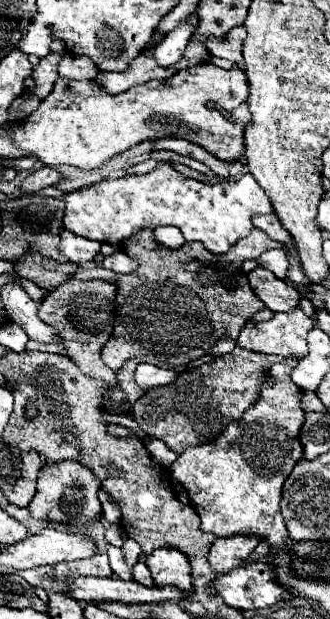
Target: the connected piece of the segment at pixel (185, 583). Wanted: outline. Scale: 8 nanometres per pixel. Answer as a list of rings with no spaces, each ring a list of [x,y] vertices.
[[[171,547],[157,549],[147,557],[145,565],[149,567],[155,585],[177,587],[179,591],[185,591],[185,597],[191,595],[193,585],[189,575],[189,561],[181,551]]]

